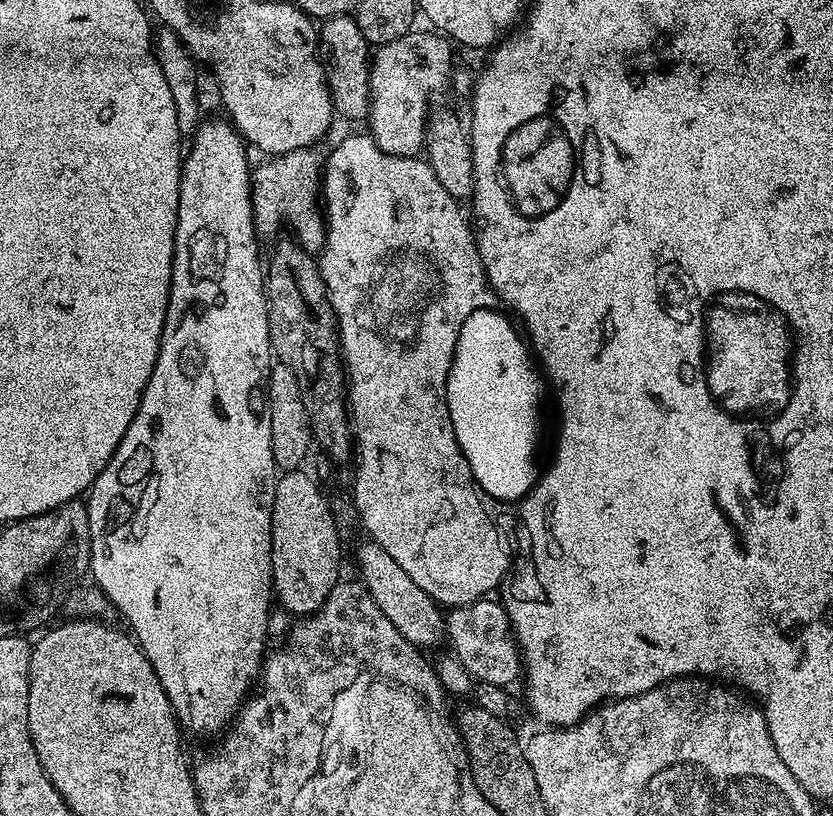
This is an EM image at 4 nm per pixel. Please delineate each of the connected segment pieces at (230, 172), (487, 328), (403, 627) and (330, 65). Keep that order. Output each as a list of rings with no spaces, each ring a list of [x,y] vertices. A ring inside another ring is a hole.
[[[227,119],[216,120],[213,124],[207,122],[201,123],[197,127],[196,133],[190,137],[192,149],[187,149],[186,155],[182,160],[180,169],[180,193],[178,194],[178,222],[176,223],[176,233],[174,234],[174,258],[172,259],[172,285],[170,286],[170,294],[168,295],[168,305],[166,306],[166,322],[162,326],[162,338],[160,339],[160,349],[158,350],[158,358],[154,362],[154,370],[150,374],[150,382],[146,382],[146,390],[140,399],[138,410],[134,414],[134,422],[130,422],[130,426],[126,430],[126,434],[122,438],[122,442],[118,442],[118,450],[114,450],[114,454],[110,458],[110,462],[106,462],[106,466],[102,470],[102,474],[98,474],[98,478],[93,482],[90,491],[86,496],[88,505],[88,513],[90,514],[90,538],[92,539],[92,563],[90,565],[90,577],[100,595],[108,599],[109,605],[113,609],[120,611],[120,616],[125,620],[127,631],[131,633],[140,649],[146,654],[146,658],[150,662],[150,666],[154,666],[154,674],[158,674],[158,682],[162,682],[162,690],[166,690],[166,698],[172,707],[172,713],[176,715],[176,719],[185,733],[193,732],[196,736],[216,736],[219,737],[233,723],[234,717],[239,713],[242,705],[247,701],[250,693],[253,691],[254,685],[257,683],[258,677],[262,672],[262,665],[266,655],[266,647],[264,642],[269,639],[267,634],[267,620],[269,613],[274,608],[274,593],[272,591],[272,511],[274,510],[274,490],[278,479],[278,469],[274,462],[274,450],[270,446],[270,414],[268,413],[268,374],[274,364],[272,354],[272,343],[270,342],[270,334],[268,333],[268,300],[264,297],[264,273],[262,267],[262,256],[260,260],[260,250],[256,246],[258,241],[258,233],[256,223],[252,217],[252,182],[253,173],[248,172],[248,156],[244,153],[246,149],[245,141]]]
[[[485,306],[474,311],[459,331],[446,384],[447,413],[472,477],[489,499],[517,503],[530,493],[540,474],[535,456],[540,382],[531,359],[533,357],[525,339],[523,342],[513,324],[494,308]]]
[[[369,540],[363,543],[356,552],[356,564],[360,567],[358,580],[364,585],[370,598],[378,602],[378,610],[382,610],[382,614],[386,614],[386,618],[394,622],[394,630],[398,630],[398,634],[402,634],[402,638],[406,638],[406,642],[410,642],[415,648],[427,650],[438,647],[440,643],[443,645],[446,640],[446,616],[441,605],[432,600],[430,594],[426,594],[426,590],[422,590],[422,586],[418,586],[418,582],[414,582],[414,578],[410,578],[410,574],[406,574],[402,566],[398,566],[398,562],[394,562],[394,558],[390,558],[390,554],[382,550],[382,546]]]
[[[351,15],[331,16],[318,28],[319,47],[326,61],[327,81],[334,97],[335,115],[349,122],[362,121],[372,104],[370,45],[362,30],[358,30]]]

